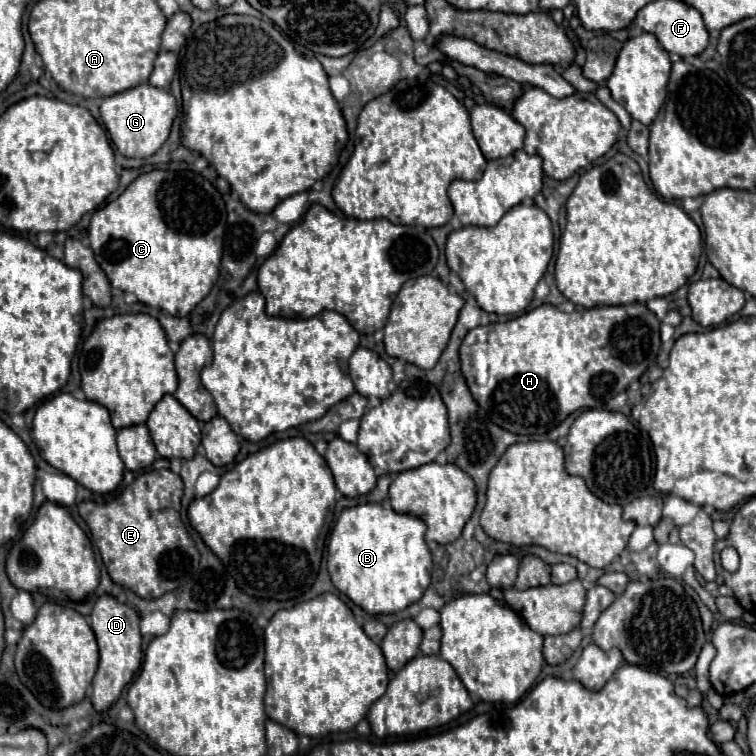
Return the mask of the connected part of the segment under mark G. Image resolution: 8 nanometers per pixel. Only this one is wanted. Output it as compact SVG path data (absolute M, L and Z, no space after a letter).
M142 82L114 96L108 96L100 104L101 121L104 122L112 142L116 144L120 154L132 156L132 158L152 156L166 142L176 114L178 114L178 108L172 92L150 86L148 82Z

